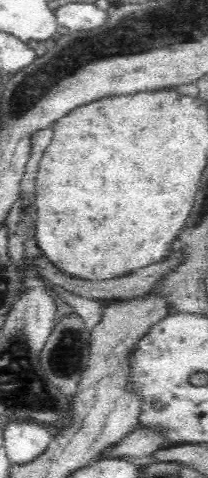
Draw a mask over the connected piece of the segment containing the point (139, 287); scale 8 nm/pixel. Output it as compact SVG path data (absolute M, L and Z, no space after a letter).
M179 253L169 254L164 257L163 260L160 260L160 262L150 264L146 266L146 268L138 268L136 274L128 274L128 276L114 278L114 280L96 280L96 282L68 276L68 274L64 274L62 270L52 268L52 264L46 258L38 258L38 260L34 260L34 263L41 268L42 276L48 281L48 283L62 287L64 290L67 290L72 294L96 300L99 298L104 298L104 300L110 300L110 298L130 300L150 293L154 284L156 284L158 280L162 280L162 277L166 276L168 272L172 272L172 270L176 268L175 266L179 263L180 259L181 256L179 256Z

